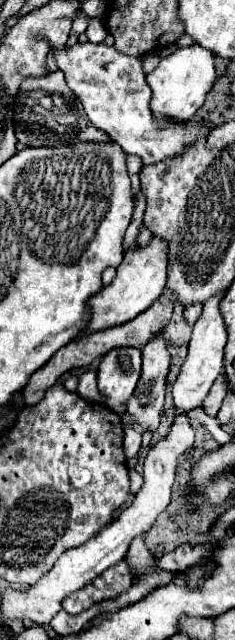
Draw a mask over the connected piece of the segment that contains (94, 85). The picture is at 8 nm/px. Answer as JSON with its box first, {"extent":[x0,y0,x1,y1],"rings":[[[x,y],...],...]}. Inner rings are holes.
{"extent":[51,42,211,165],"rings":[[[77,42],[65,48],[51,48],[55,56],[57,68],[65,74],[67,86],[83,104],[89,120],[103,130],[113,142],[117,142],[127,154],[135,154],[141,158],[144,165],[157,164],[163,158],[171,158],[181,154],[199,138],[205,138],[211,128],[177,124],[177,126],[155,126],[155,116],[151,114],[149,100],[151,88],[145,82],[145,74],[139,58],[131,58],[113,46],[107,44],[91,44]]]}

